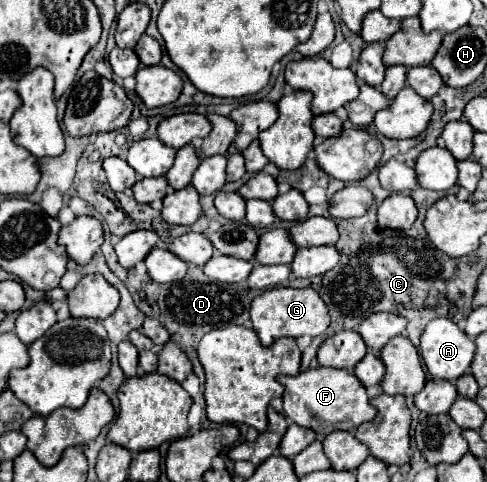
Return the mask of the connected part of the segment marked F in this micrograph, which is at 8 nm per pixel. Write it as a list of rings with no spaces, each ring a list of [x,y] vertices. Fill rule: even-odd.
[[[314,368],[296,376],[280,376],[278,380],[284,384],[284,416],[298,426],[314,430],[318,436],[326,436],[334,430],[354,430],[376,416],[376,408],[368,402],[366,388],[350,370]]]

